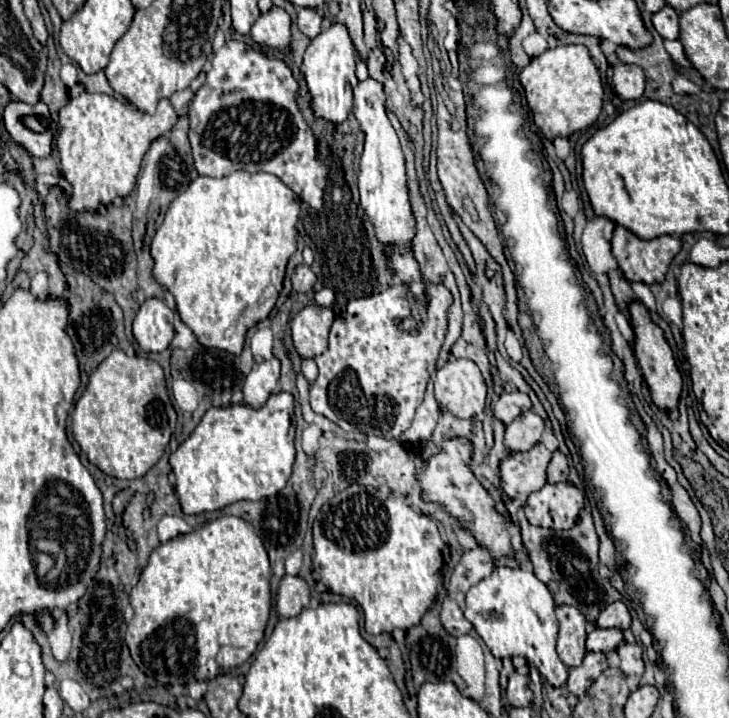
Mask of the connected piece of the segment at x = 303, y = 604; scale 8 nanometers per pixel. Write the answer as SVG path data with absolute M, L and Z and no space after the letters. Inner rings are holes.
M284 575L278 591L278 615L288 619L300 615L310 605L310 591L304 579Z

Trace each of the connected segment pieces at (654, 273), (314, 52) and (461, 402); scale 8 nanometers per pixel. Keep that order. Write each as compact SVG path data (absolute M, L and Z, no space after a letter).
M618 225L614 229L614 237L612 237L612 255L616 257L618 267L622 269L624 277L628 281L644 281L648 285L664 281L668 265L674 259L674 255L680 251L680 247L682 247L682 241L676 235L662 235L662 237L644 241L640 237L636 237L632 231L628 231L626 227L622 227L622 225Z
M332 23L320 35L316 35L304 53L302 71L308 83L308 91L312 95L314 113L330 123L342 123L352 111L352 87L354 83L358 83L356 47L350 39L348 27L342 23Z
M450 359L436 377L436 401L456 417L472 419L484 409L486 383L470 359Z

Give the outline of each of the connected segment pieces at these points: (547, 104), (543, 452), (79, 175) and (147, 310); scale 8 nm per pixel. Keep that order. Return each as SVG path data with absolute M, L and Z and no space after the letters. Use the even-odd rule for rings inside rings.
M562 45L544 51L520 71L520 83L534 115L534 125L550 141L590 127L602 111L602 81L584 45Z
M542 443L526 453L510 453L510 457L500 463L504 493L510 499L526 501L532 491L544 487L550 457L552 453Z
M84 91L82 95L70 99L60 109L62 131L56 137L56 145L58 145L58 153L60 153L60 175L72 187L72 191L68 193L68 209L78 211L78 213L96 213L100 205L110 205L114 201L114 197L128 197L136 185L136 175L140 171L142 157L148 151L150 143L154 139L166 135L174 127L176 121L178 121L178 115L174 113L168 99L160 99L154 115L142 113L104 93L86 93Z
M148 299L142 303L138 315L134 317L134 337L142 351L160 353L168 349L174 337L176 313L166 307L160 299Z

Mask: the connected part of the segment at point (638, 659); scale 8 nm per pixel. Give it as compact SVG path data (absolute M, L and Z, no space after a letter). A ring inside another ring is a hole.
M622 643L622 645L618 645L616 651L620 655L620 669L626 675L642 675L644 673L644 661L642 661L642 647L640 645Z

